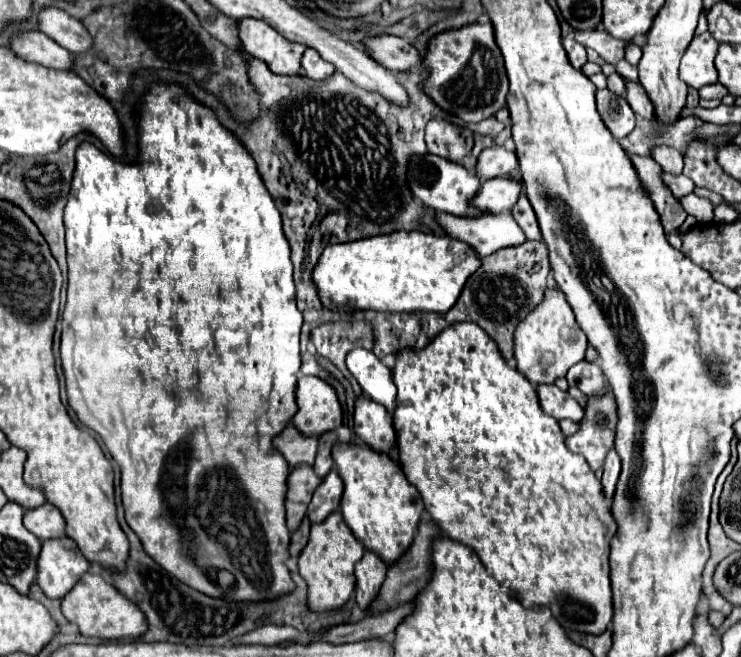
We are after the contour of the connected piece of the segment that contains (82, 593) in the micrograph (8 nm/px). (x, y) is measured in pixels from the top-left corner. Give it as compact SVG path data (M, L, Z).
M86 572L80 582L62 598L62 614L76 622L82 636L102 638L102 640L120 640L120 638L140 638L148 622L144 622L144 612L136 608L122 592L116 592L100 574Z

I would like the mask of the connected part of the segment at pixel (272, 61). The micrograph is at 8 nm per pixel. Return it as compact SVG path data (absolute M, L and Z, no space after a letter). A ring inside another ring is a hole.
M240 20L240 40L244 50L266 62L274 74L298 76L300 74L300 56L304 54L304 44L294 44L284 40L274 28L268 28L262 20Z

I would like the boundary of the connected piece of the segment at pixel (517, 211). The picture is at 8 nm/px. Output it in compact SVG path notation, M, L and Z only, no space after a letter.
M520 192L520 200L512 208L512 216L518 222L518 226L524 230L526 238L530 238L530 240L540 240L542 238L536 216L534 216L534 210L532 210L528 198L526 198L526 192Z

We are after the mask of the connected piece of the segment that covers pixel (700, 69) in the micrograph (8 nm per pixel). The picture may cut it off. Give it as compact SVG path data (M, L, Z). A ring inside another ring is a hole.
M710 32L694 36L680 64L680 78L696 90L708 84L716 84L718 82L718 72L714 66L716 52L718 42L712 38Z

